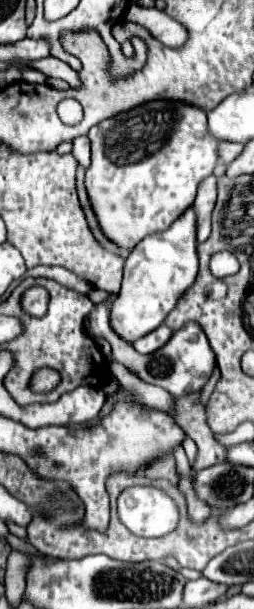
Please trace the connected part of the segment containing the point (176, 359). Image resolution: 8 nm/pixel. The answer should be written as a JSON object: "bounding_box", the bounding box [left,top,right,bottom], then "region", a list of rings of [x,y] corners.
{"bounding_box":[88,302,214,396],"region":[[[108,302],[104,304],[96,304],[94,312],[88,316],[88,334],[92,338],[104,338],[110,346],[112,346],[112,358],[122,362],[126,368],[132,368],[140,380],[148,382],[148,384],[156,384],[162,386],[164,390],[168,390],[172,396],[184,396],[190,392],[200,390],[214,368],[214,352],[208,344],[206,334],[202,334],[200,324],[196,322],[186,322],[178,332],[172,334],[172,338],[154,354],[138,354],[128,342],[124,342],[112,328],[110,328],[110,314],[108,314]]]}

